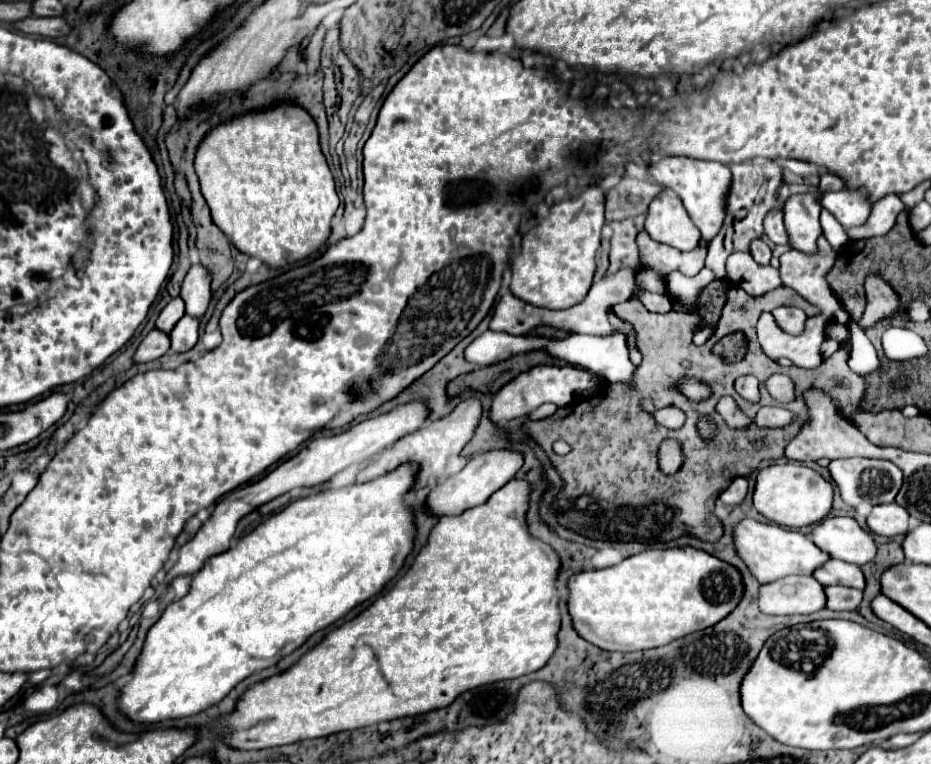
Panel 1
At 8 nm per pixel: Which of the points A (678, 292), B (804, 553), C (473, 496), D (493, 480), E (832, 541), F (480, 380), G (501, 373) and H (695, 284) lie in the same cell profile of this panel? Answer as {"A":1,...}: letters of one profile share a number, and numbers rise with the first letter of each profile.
{"A":1,"B":2,"C":3,"D":3,"E":4,"F":5,"G":5,"H":1}

